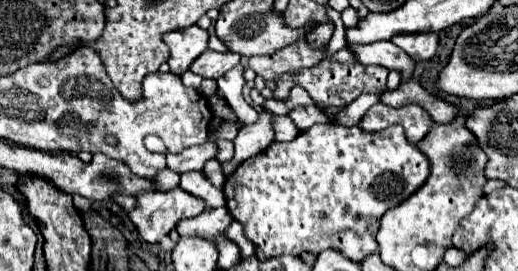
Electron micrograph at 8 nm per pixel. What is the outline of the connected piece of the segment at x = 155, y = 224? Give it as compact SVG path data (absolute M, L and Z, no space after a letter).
M173 187L165 193L145 193L137 197L137 207L129 213L147 243L159 243L185 217L197 217L205 211L205 201Z

